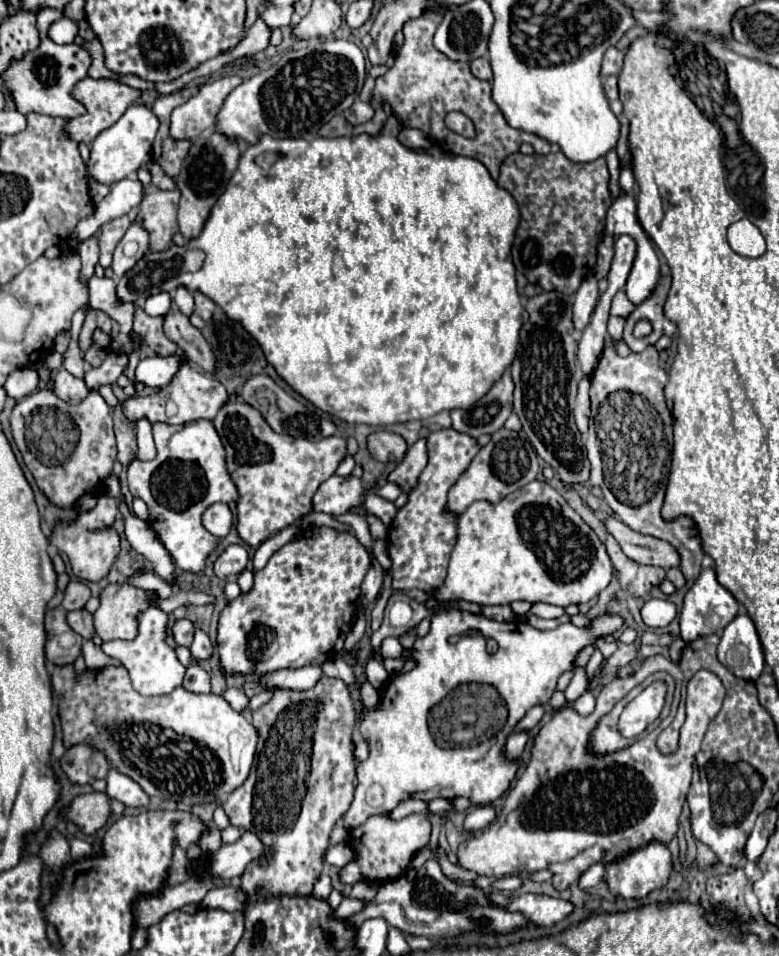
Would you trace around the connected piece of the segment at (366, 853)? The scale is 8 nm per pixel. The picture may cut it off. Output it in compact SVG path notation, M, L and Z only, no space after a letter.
M409 814L403 820L391 820L389 816L371 816L361 824L361 844L353 840L355 858L341 870L341 880L345 884L355 884L361 878L377 876L377 880L395 880L409 866L415 852L429 844L431 824L425 814Z

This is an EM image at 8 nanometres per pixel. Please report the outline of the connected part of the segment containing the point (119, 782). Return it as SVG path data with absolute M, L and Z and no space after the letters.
M111 768L107 774L107 796L135 808L149 804L149 796L143 792L143 788L125 774L119 774L119 770L115 768Z

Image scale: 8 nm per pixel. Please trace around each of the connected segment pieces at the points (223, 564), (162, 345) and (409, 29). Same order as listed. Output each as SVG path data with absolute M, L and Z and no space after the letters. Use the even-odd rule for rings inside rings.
M231 544L225 548L225 552L217 558L215 562L215 574L221 578L221 580L227 580L239 572L245 570L249 562L249 554L245 550L245 546L241 544Z
M135 306L135 314L133 314L133 332L141 338L141 342L153 350L157 356L171 356L171 354L179 354L183 358L183 362L187 360L185 358L185 352L175 344L171 342L165 334L163 334L163 316L149 316L145 314L139 306Z
M429 12L429 14L425 14L417 20L411 20L403 26L405 42L395 58L393 68L389 68L387 74L377 78L375 92L373 92L373 104L381 104L381 100L387 100L403 126L419 128L429 138L441 142L441 146L453 154L471 156L471 158L479 160L481 164L485 164L485 168L489 170L493 180L499 178L501 162L509 154L517 152L523 142L533 144L537 154L549 154L547 140L543 140L535 134L527 134L523 130L515 130L505 122L499 106L491 98L489 82L475 78L471 74L467 62L451 62L445 54L435 50L433 34L441 20L443 18L439 14ZM451 110L459 110L473 120L475 130L477 130L477 136L473 140L453 134L445 126L443 120L445 120L447 112L451 112Z

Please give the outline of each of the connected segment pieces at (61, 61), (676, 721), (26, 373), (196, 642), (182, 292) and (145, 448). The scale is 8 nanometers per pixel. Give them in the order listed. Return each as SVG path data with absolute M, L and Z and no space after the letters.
M51 8L39 12L39 16L37 16L39 46L37 46L35 50L29 50L27 54L23 54L21 60L11 60L9 68L1 74L3 84L7 86L9 96L11 96L11 100L15 102L15 108L17 108L21 114L37 112L37 114L61 116L61 118L77 118L77 116L83 116L83 114L85 114L85 106L83 106L79 100L75 100L75 98L71 96L71 92L73 92L73 86L87 76L87 70L89 70L89 66L91 66L91 54L89 54L87 48L83 48L83 46L79 46L79 44L75 44L75 42L73 42L73 44L63 44L63 46L59 46L59 44L55 44L55 42L47 36L47 30L49 30L49 26L57 20L57 14L61 14L61 12L59 12L59 10L51 10Z
M679 704L679 710L677 710L677 716L673 718L673 722L669 724L669 728L665 728L659 738L657 738L657 748L663 752L663 754L673 754L675 748L677 748L677 740L679 740L679 728L683 726L683 720L685 720L685 706Z
M25 366L25 368L19 368L19 370L13 370L5 382L5 390L11 398L15 400L21 400L29 394L33 394L39 386L39 374L35 368L31 366Z
M195 630L195 634L193 634L193 644L189 646L189 650L191 650L191 656L193 656L195 660L205 660L205 658L209 658L211 652L213 652L213 646L211 646L209 636L207 636L203 630Z
M179 286L179 288L175 290L173 302L175 302L175 306L177 306L183 314L191 314L191 312L193 312L193 296L191 296L191 292L189 292L185 286Z
M141 418L137 424L137 456L155 456L155 444L151 438L151 422Z

